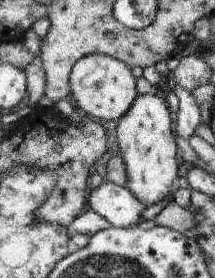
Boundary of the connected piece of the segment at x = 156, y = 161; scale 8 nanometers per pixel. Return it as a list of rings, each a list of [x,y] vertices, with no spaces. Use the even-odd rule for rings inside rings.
[[[139,95],[130,110],[118,119],[115,131],[126,166],[127,182],[124,186],[146,208],[167,200],[177,179],[177,145],[165,101],[157,95]]]

